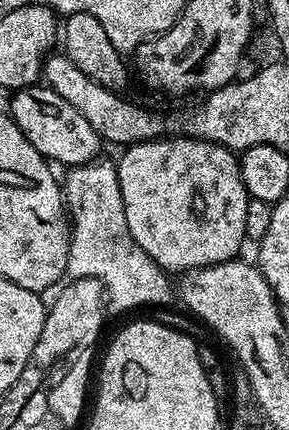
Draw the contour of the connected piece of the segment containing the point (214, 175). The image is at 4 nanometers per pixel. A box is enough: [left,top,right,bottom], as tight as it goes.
[116,135,249,275]

